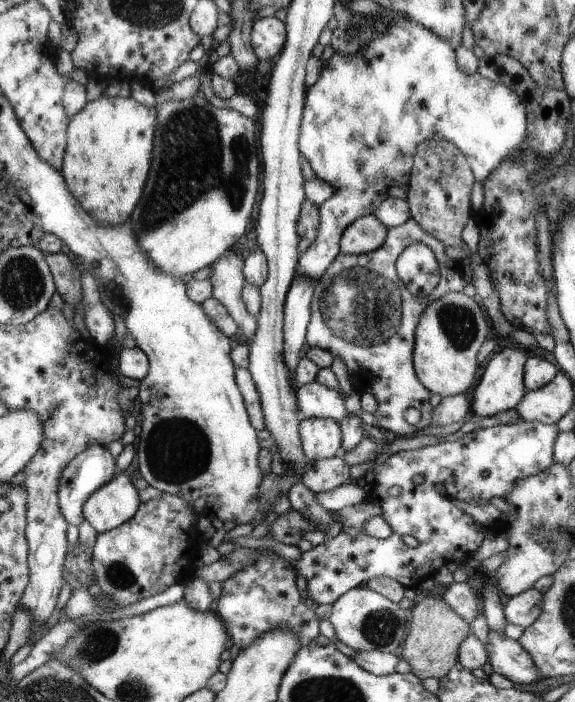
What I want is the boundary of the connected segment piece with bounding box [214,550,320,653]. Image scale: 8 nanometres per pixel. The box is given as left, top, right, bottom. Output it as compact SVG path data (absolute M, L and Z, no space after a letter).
M269 550L255 551L259 552L257 560L226 579L222 584L222 594L214 601L216 613L224 620L231 634L234 653L243 651L263 632L279 627L280 623L286 623L299 636L301 646L307 645L318 636L320 622L314 610L302 604L302 596L296 588L296 571L277 553Z

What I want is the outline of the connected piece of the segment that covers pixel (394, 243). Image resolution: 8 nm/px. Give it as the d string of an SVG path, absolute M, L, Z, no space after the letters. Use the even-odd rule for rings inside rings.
M411 218L406 222L403 222L401 225L392 227L387 229L387 240L376 251L369 252L368 254L361 255L351 255L348 253L340 252L340 254L336 255L336 258L331 262L330 266L326 271L323 272L323 275L319 278L319 282L316 283L314 298L311 300L311 322L308 323L307 326L307 342L306 345L312 351L321 349L328 352L328 358L335 359L336 356L344 360L347 366L347 372L349 374L350 382L353 386L353 390L358 394L362 393L372 393L374 398L378 401L378 408L376 412L374 412L375 416L375 425L374 430L378 430L378 434L388 434L392 437L412 437L417 436L416 433L423 428L428 427L431 424L431 412L432 412L432 404L430 404L430 391L420 382L418 374L415 372L414 367L414 344L415 344L415 328L419 326L419 320L425 311L425 308L429 306L429 304L440 298L443 294L447 292L460 292L462 290L466 290L470 288L469 285L469 272L468 266L465 261L455 262L448 255L446 250L444 250L445 246L440 242L437 238L434 238L429 232L426 232L419 224ZM412 243L424 243L428 245L432 252L435 252L436 258L439 261L439 268L441 278L439 279L439 284L434 288L434 290L430 291L426 296L417 297L414 296L407 288L407 286L403 283L403 278L399 273L399 256L403 254L403 251L410 246ZM408 408L417 408L420 411L421 418L417 424L409 424L404 417L404 413Z

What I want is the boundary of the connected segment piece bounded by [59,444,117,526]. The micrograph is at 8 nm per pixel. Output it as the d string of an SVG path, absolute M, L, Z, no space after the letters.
M99 444L88 447L86 451L76 455L68 463L62 478L59 480L59 505L68 524L75 524L76 526L82 524L85 520L83 513L84 503L87 502L94 491L109 483L116 474L116 459L114 460L114 456L107 447Z

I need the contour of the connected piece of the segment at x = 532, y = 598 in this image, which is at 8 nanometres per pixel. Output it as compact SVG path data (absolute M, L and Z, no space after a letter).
M532 587L519 595L504 598L504 610L508 622L529 627L543 611L543 593Z

